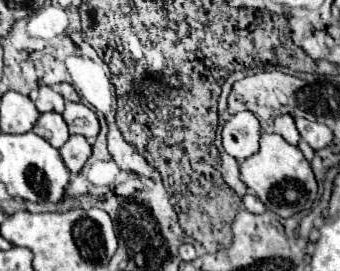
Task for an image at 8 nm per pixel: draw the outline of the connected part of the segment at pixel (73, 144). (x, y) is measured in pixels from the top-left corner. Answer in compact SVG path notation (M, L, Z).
M72 134L68 138L68 142L60 148L60 154L62 154L62 160L66 164L66 168L74 174L78 174L86 160L92 156L92 146L86 142L84 136L78 136L78 134Z

